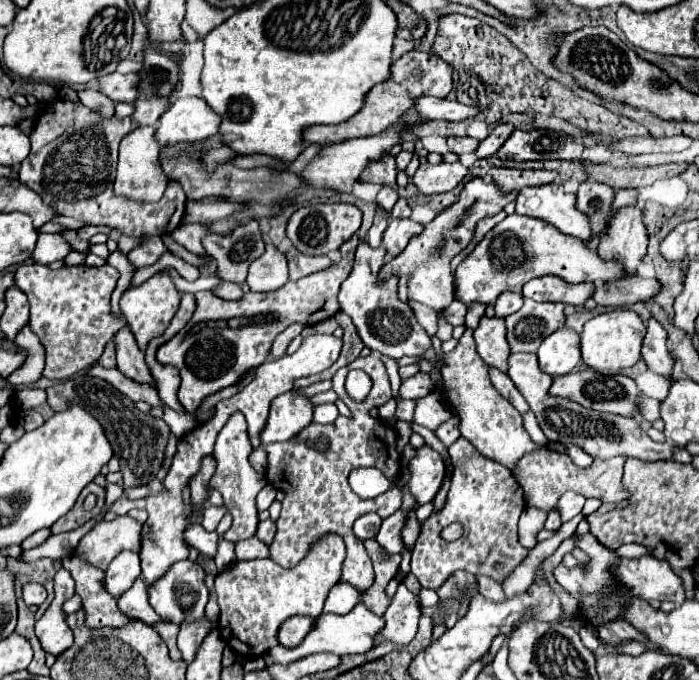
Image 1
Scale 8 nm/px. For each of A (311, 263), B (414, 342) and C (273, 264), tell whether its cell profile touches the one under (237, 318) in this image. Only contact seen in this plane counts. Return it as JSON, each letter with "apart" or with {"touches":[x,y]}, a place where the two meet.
{"A":{"touches":[311,273]},"B":{"touches":[347,276]},"C":{"touches":[270,290]}}

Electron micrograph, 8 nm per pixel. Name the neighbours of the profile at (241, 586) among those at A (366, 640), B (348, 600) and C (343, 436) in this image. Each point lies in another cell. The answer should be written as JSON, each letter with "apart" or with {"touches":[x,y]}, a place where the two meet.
{"A":{"touches":[269,649]},"B":{"touches":[327,595]},"C":{"touches":[308,551]}}

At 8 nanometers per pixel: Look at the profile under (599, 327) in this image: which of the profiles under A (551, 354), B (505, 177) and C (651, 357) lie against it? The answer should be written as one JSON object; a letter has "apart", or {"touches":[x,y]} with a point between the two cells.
{"A":{"touches":[580,350]},"B":"apart","C":{"touches":[643,339]}}

